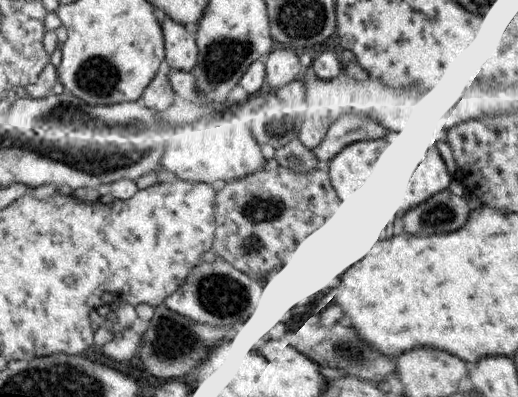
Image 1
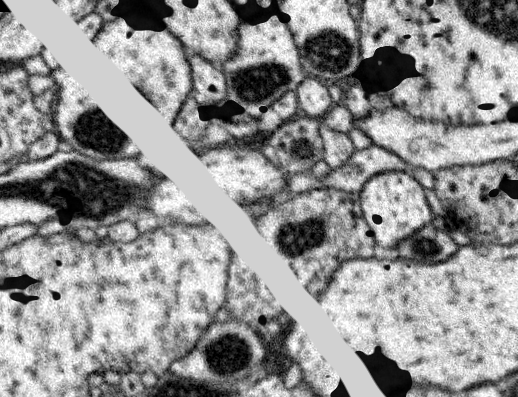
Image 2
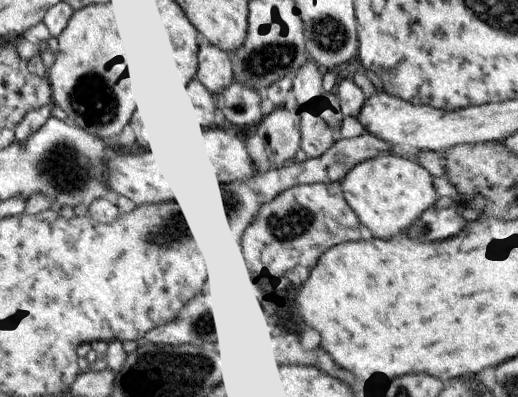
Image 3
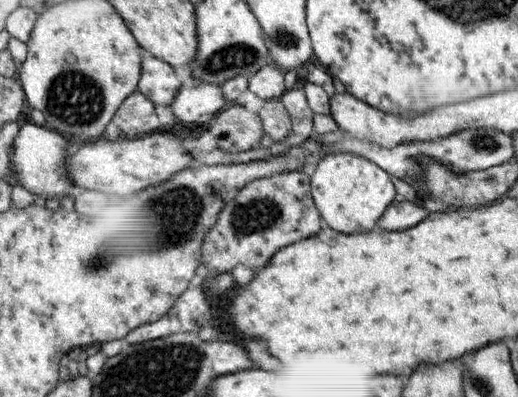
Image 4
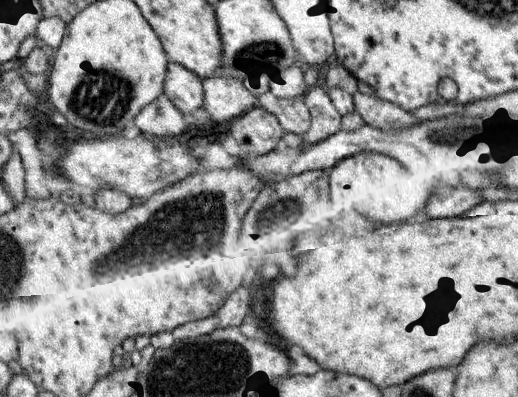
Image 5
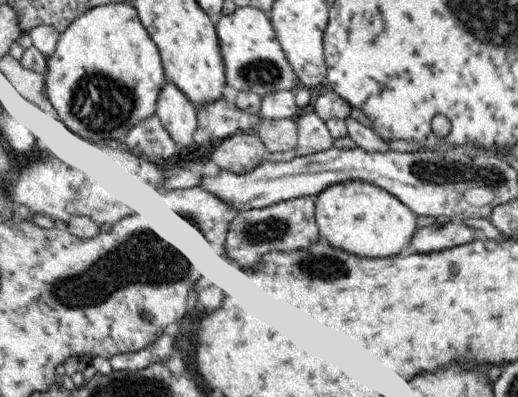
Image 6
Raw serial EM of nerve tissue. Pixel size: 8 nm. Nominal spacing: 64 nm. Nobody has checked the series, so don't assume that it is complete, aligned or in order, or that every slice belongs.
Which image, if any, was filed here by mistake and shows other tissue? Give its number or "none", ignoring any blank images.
none

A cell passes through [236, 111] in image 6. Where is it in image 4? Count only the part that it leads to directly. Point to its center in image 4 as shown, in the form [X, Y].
[199, 101]

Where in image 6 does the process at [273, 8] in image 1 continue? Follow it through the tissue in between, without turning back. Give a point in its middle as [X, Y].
[300, 16]

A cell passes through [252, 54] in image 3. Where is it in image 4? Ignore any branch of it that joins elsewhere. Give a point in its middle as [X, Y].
[233, 46]

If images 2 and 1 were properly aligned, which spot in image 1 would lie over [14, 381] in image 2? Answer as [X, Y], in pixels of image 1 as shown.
[14, 318]

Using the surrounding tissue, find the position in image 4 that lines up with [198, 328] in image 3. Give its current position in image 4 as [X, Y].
[190, 320]

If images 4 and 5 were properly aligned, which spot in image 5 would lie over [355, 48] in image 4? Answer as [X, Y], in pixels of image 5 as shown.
[376, 44]

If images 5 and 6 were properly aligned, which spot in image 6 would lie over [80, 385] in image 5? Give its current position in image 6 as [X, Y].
[18, 396]

